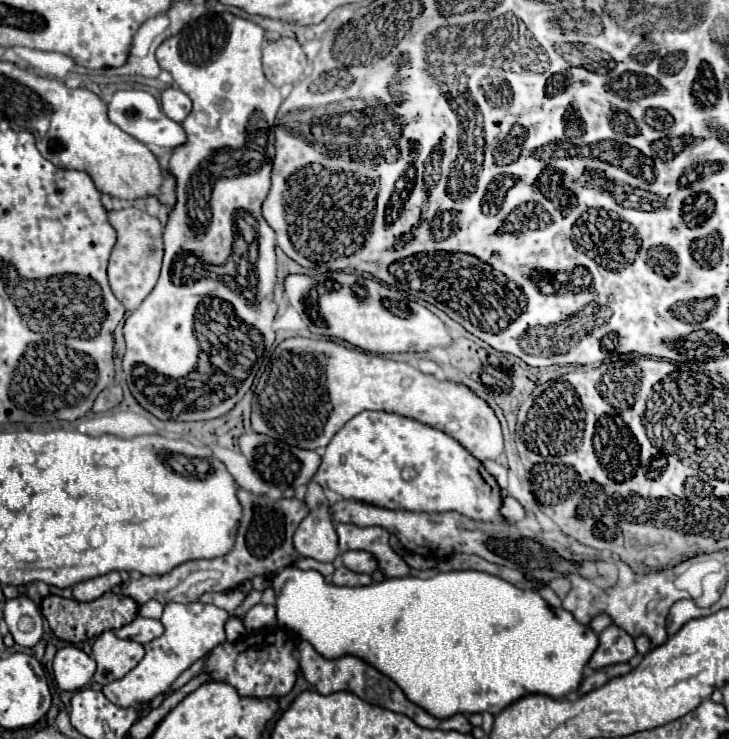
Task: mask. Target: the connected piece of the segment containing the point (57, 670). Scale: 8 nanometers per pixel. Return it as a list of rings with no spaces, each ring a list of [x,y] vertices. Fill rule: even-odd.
[[[73,645],[59,649],[53,659],[53,675],[61,691],[75,693],[77,689],[87,687],[95,675],[95,669],[97,663],[85,651]]]

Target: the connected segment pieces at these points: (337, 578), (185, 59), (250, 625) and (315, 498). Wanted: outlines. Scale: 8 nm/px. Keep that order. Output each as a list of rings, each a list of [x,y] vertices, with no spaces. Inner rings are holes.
[[[337,557],[337,559],[333,561],[333,565],[335,565],[335,575],[333,575],[333,583],[335,583],[335,585],[371,585],[371,583],[373,583],[373,577],[371,577],[371,575],[349,571],[349,569],[343,565],[341,557]]]
[[[219,13],[219,15],[205,15],[193,23],[189,23],[179,35],[167,39],[159,49],[157,49],[157,61],[159,65],[169,71],[179,85],[181,91],[185,91],[191,101],[193,109],[189,117],[181,123],[183,129],[187,131],[187,143],[179,145],[173,149],[173,157],[169,163],[169,173],[175,175],[177,179],[177,205],[169,211],[169,221],[163,231],[163,241],[165,241],[165,259],[163,259],[163,269],[161,277],[155,285],[155,289],[147,295],[147,299],[139,305],[135,313],[131,313],[125,321],[123,335],[127,343],[127,351],[123,355],[123,375],[129,383],[129,389],[133,397],[147,409],[151,411],[157,419],[173,419],[173,421],[199,421],[199,419],[215,419],[225,413],[229,413],[237,401],[243,399],[243,395],[251,389],[253,379],[257,375],[257,361],[265,353],[267,347],[273,347],[275,343],[275,333],[271,329],[273,317],[277,313],[277,305],[273,301],[273,287],[275,287],[275,233],[269,227],[269,223],[261,215],[261,205],[265,197],[269,195],[271,187],[271,169],[273,169],[273,157],[275,157],[275,115],[279,111],[279,105],[283,103],[283,97],[277,87],[273,87],[261,67],[261,49],[263,49],[263,27],[259,27],[253,21],[235,17],[233,13]],[[225,263],[231,263],[231,271],[215,271],[215,267],[221,267]],[[137,365],[153,369],[157,375],[137,375]],[[193,371],[201,371],[203,375],[193,377]]]
[[[255,605],[251,607],[245,617],[243,617],[243,623],[245,623],[245,629],[248,633],[252,633],[263,628],[276,627],[277,617],[276,608],[273,605]]]
[[[311,481],[307,485],[305,501],[309,505],[309,517],[301,521],[293,537],[293,545],[301,557],[311,557],[327,563],[339,555],[339,547],[337,533],[329,515],[329,501],[323,495],[323,487],[319,487],[317,483]]]

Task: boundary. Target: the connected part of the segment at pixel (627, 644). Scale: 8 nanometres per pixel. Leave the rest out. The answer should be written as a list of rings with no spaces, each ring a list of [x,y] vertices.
[[[609,625],[599,635],[599,647],[589,659],[591,669],[601,669],[613,663],[627,663],[633,655],[637,655],[633,637],[617,625]]]

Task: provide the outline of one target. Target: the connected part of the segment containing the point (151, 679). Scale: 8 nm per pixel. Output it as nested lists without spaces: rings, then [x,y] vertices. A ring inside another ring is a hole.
[[[167,603],[161,623],[165,627],[165,633],[149,643],[145,643],[145,657],[141,663],[131,669],[123,679],[117,679],[109,685],[103,687],[105,697],[119,705],[119,707],[135,707],[143,701],[149,701],[157,697],[159,693],[167,691],[169,685],[185,671],[189,669],[197,659],[207,655],[207,651],[215,649],[225,641],[225,631],[223,625],[229,619],[229,613],[215,607],[215,605],[205,605],[205,603]]]

